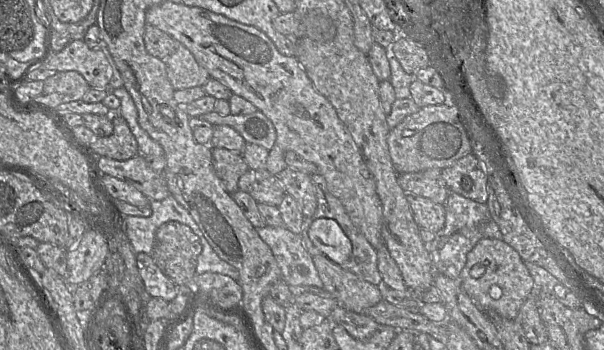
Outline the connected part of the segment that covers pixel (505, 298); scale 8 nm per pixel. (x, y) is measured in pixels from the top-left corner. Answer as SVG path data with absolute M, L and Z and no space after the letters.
M481 238L468 253L460 276L468 296L486 313L514 320L524 302L535 294L536 285L519 253L504 240Z

